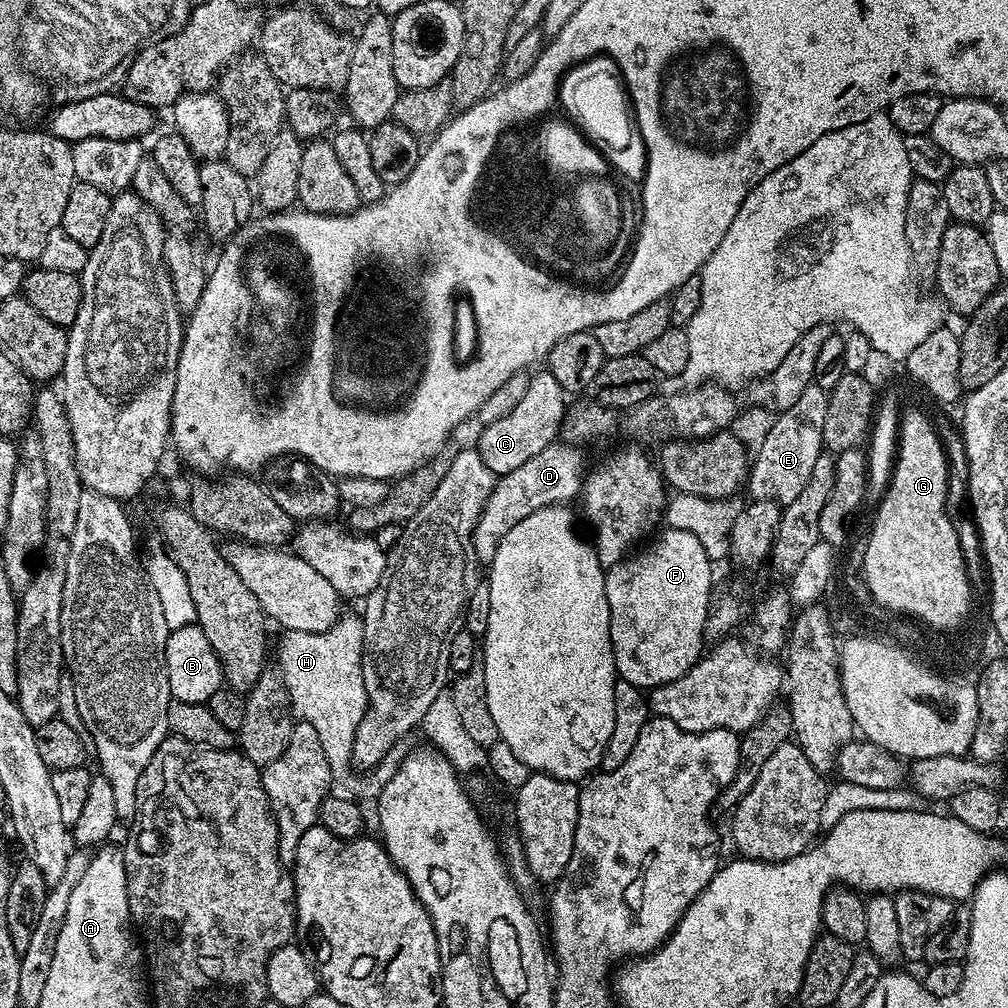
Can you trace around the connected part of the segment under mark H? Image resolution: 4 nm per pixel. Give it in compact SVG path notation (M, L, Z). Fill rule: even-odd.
M344 614L344 615L341 615L341 617L340 617L340 619L339 619L339 620L337 620L337 621L336 621L336 624L335 624L335 625L334 625L334 626L333 626L333 628L331 628L331 629L330 629L330 630L329 630L329 632L289 632L289 631L285 631L285 632L284 632L284 633L283 633L283 635L284 635L284 637L282 637L282 638L281 638L281 640L280 640L280 666L278 666L278 673L279 673L279 675L280 675L280 677L281 677L281 679L283 679L283 680L284 680L284 684L285 684L285 686L286 686L286 687L287 687L287 688L288 688L288 693L289 693L289 695L290 695L290 696L291 696L291 709L292 709L292 711L293 711L293 713L295 713L295 715L296 715L296 716L297 716L297 717L299 717L299 719L300 719L300 720L301 720L301 721L304 721L304 722L306 722L306 723L308 723L308 724L309 724L309 725L310 725L310 726L314 726L314 730L318 730L318 738L322 738L322 750L323 750L323 751L324 751L324 753L325 753L325 754L326 754L326 762L327 762L327 763L328 763L328 765L329 765L329 766L330 766L330 770L331 770L331 771L332 771L332 775L333 775L333 777L336 777L336 778L340 778L340 775L342 775L342 774L343 774L343 772L344 772L344 771L346 771L346 770L347 770L347 768L350 768L350 765L351 765L351 764L352 764L352 743L353 743L353 742L354 742L354 736L355 736L355 734L356 734L356 731L357 731L357 730L358 730L358 726L359 726L359 725L360 725L360 723L361 723L361 722L362 722L362 718L363 718L363 717L364 717L364 714L365 714L365 712L367 712L367 711L368 711L368 691L367 691L367 690L366 690L366 686L365 686L365 685L364 685L364 683L362 683L362 682L360 682L360 681L362 681L362 658L363 658L363 657L364 657L364 622L363 622L363 619L361 619L361 617L360 617L360 616L359 616L359 615L356 615L356 616L348 616L348 614ZM336 680L354 680L354 682L360 682L360 683L357 683L357 684L356 684L356 688L336 688Z

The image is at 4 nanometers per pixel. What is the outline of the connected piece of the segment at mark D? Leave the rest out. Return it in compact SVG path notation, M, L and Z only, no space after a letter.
M566 442L551 444L523 465L497 479L472 535L476 559L481 565L491 565L502 538L506 538L506 534L510 534L510 530L514 530L522 518L530 518L535 510L567 503L568 499L575 499L579 495L586 467L581 452L576 448L579 447Z

